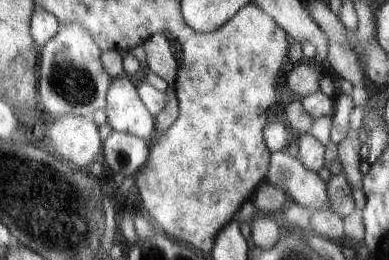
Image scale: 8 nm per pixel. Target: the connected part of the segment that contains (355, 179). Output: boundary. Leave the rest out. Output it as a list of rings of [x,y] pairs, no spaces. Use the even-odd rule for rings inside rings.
[[[350,129],[347,137],[338,144],[338,159],[343,167],[344,175],[348,180],[351,188],[359,187],[362,188],[363,173],[361,173],[361,162],[360,159],[360,140],[358,134],[360,131],[353,131]]]

